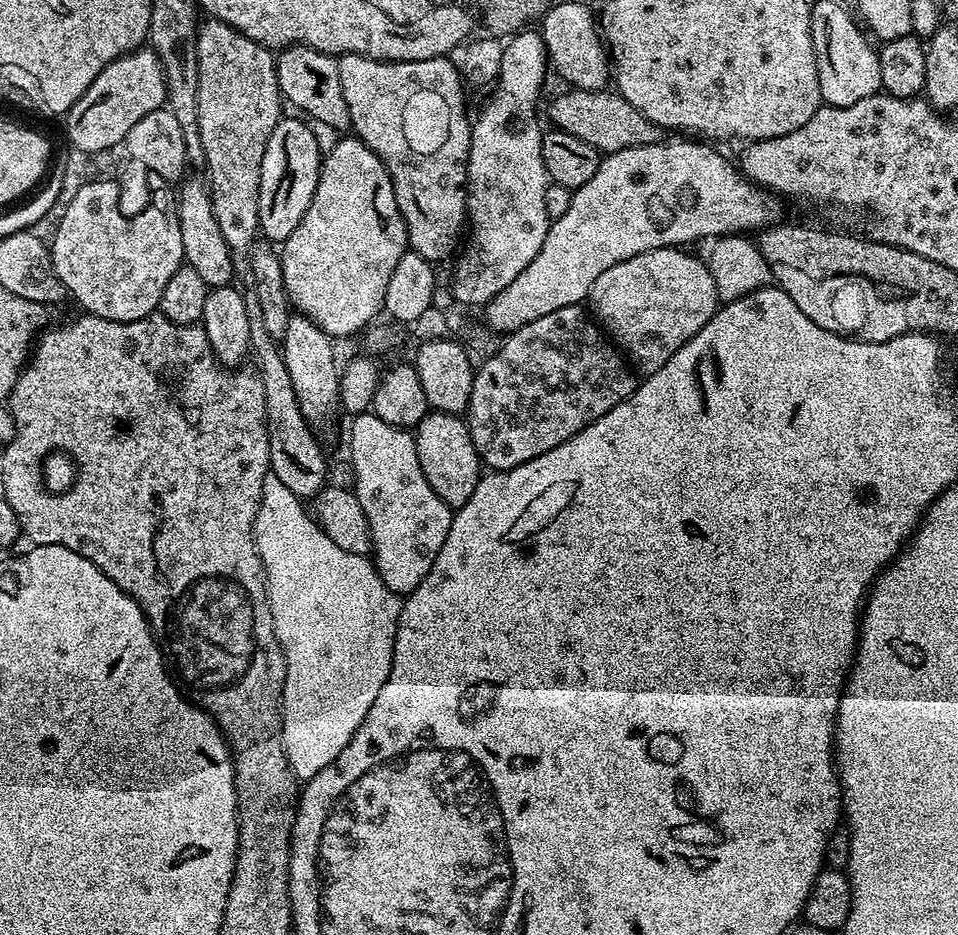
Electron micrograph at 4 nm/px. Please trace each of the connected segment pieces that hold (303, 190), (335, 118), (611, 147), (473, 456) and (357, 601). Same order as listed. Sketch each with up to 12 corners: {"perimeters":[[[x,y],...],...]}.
{"perimeters":[[[281,119],[262,154],[263,239],[288,240],[318,186],[313,125]],[[304,44],[275,57],[280,95],[317,125],[351,129],[340,61]],[[564,90],[555,127],[601,154],[650,146],[659,128],[615,90]],[[432,410],[414,435],[430,490],[470,502],[482,465],[467,423]],[[282,478],[254,525],[303,782],[392,669],[401,597]]]}

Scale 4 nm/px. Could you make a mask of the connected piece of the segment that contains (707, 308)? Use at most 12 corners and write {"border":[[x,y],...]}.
{"border":[[643,252],[592,287],[591,315],[641,373],[717,310],[701,257]]}

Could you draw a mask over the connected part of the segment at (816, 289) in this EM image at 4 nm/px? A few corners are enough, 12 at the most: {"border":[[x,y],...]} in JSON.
{"border":[[771,265],[815,325],[881,344],[909,329],[904,300],[856,275]]}

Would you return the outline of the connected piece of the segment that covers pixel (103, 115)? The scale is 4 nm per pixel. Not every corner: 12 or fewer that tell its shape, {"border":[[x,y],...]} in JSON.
{"border":[[155,51],[111,60],[67,109],[87,154],[165,107]]}

